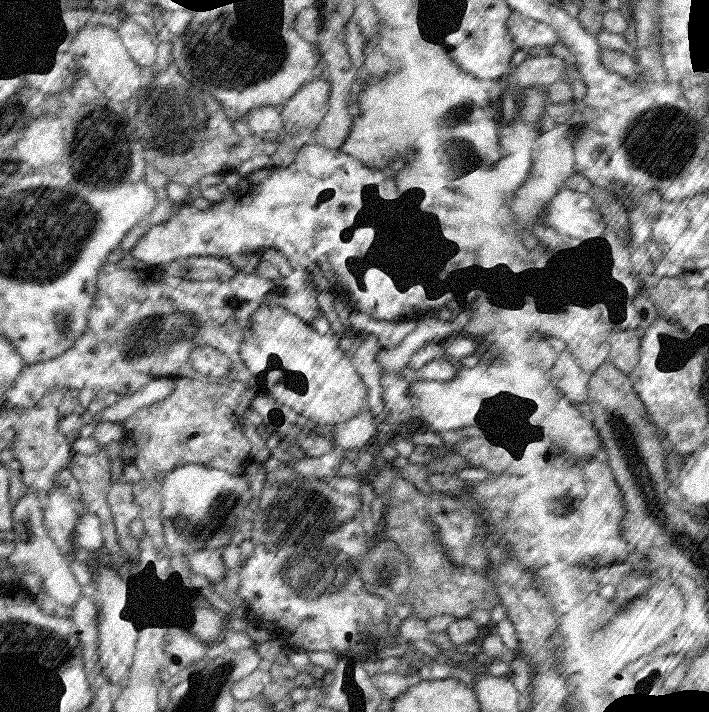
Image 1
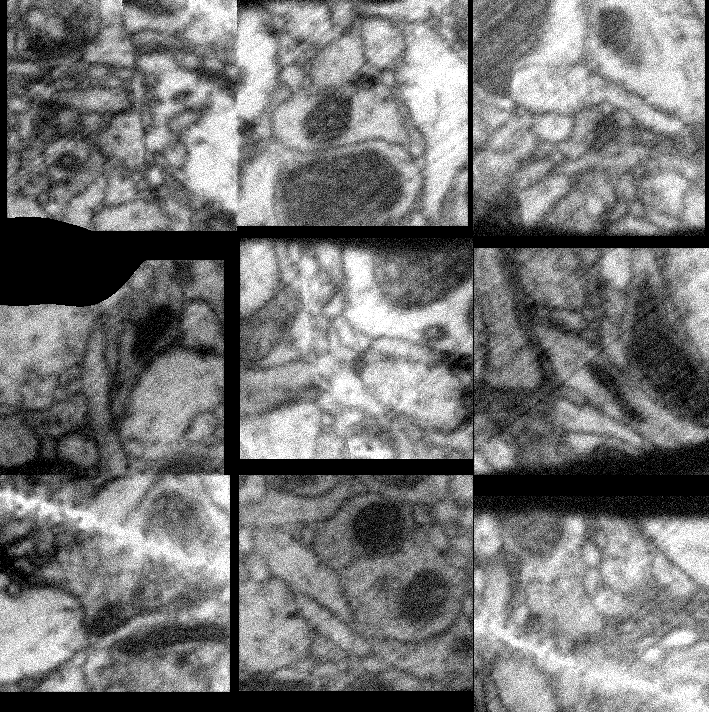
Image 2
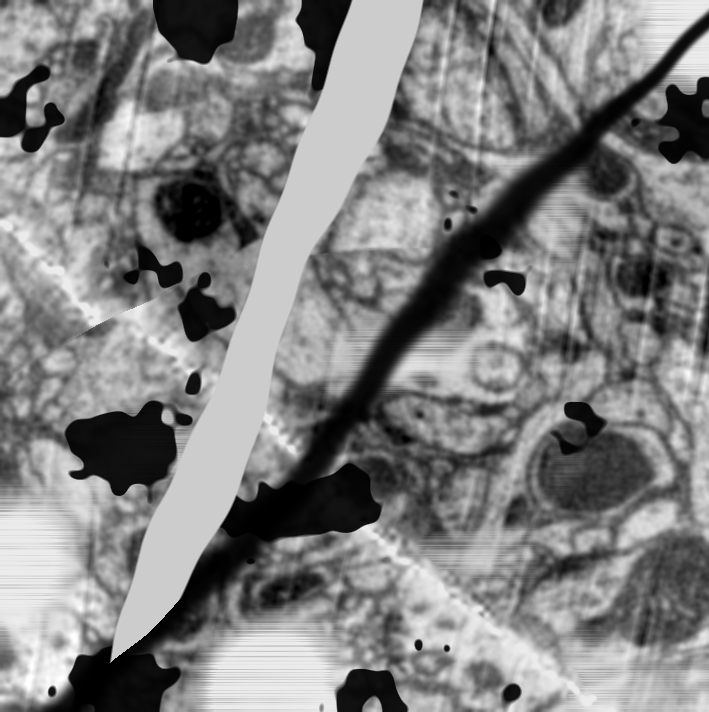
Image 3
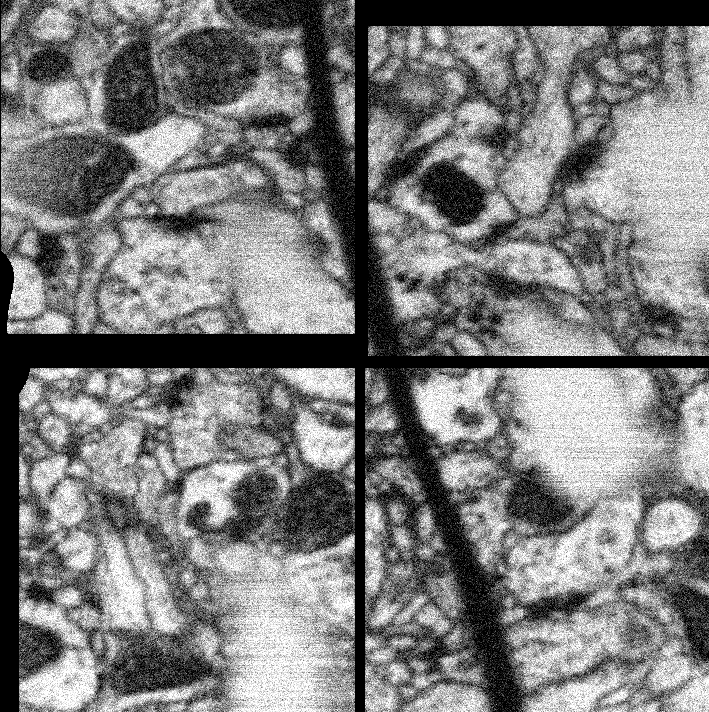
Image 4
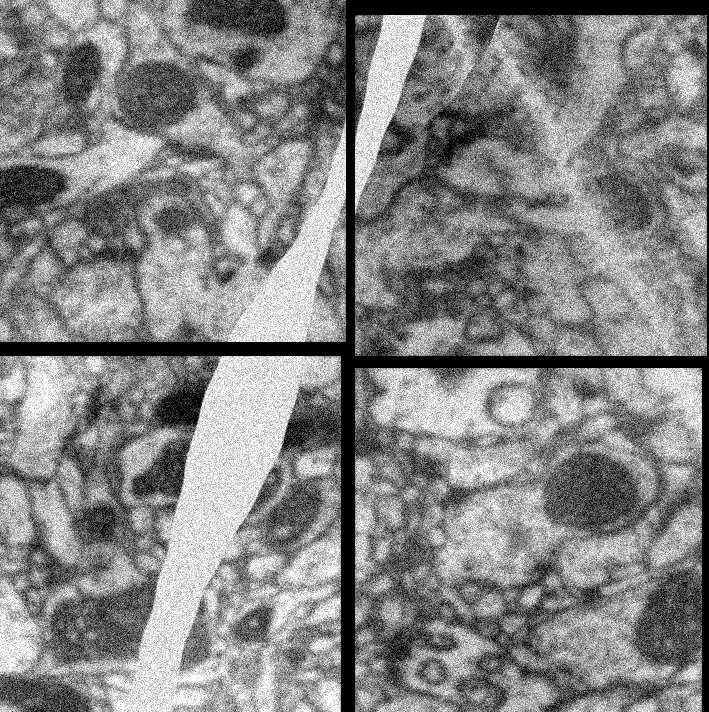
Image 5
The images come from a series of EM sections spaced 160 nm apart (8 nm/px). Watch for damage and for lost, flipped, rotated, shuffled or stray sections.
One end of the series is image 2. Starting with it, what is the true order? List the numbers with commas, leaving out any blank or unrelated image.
2, 3, 5, 4, 1

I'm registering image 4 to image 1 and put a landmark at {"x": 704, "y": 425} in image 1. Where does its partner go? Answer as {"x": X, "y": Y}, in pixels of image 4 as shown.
{"x": 682, "y": 463}

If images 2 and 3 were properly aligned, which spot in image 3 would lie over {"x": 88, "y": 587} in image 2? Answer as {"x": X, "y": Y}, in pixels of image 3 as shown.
{"x": 569, "y": 613}

